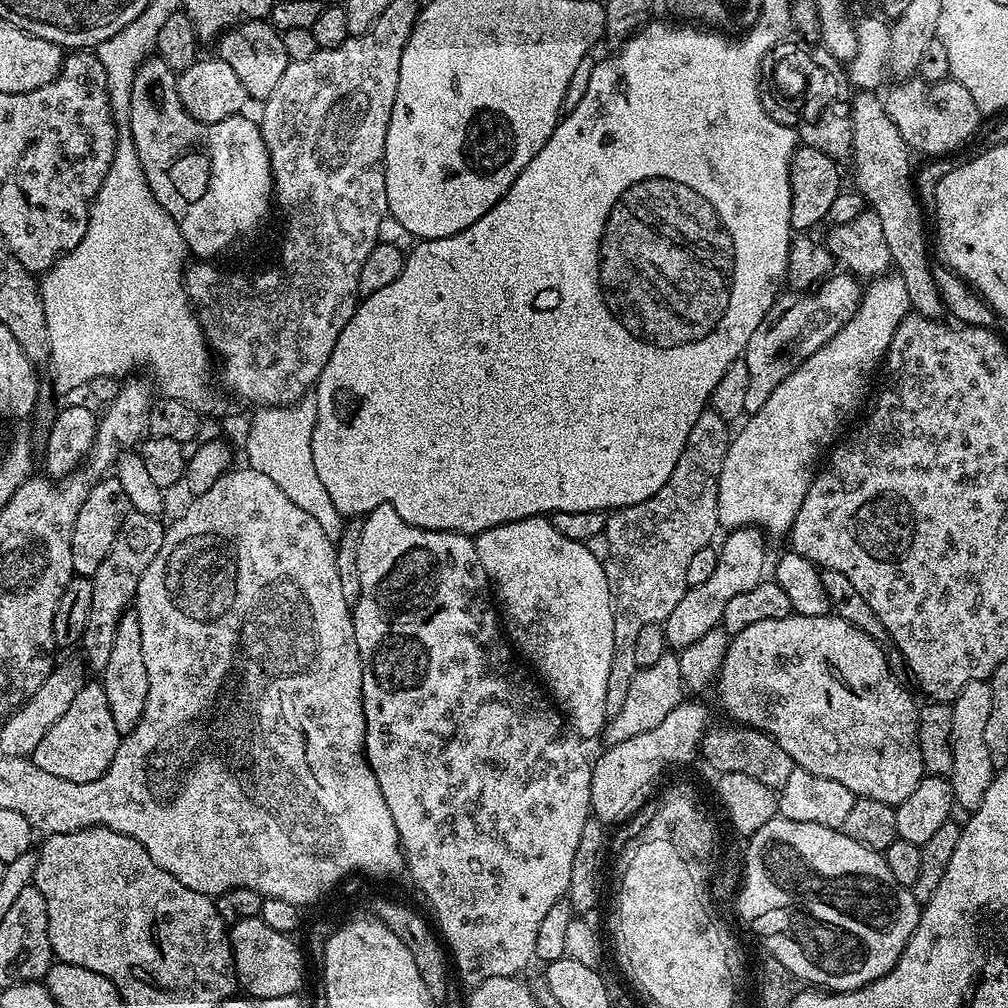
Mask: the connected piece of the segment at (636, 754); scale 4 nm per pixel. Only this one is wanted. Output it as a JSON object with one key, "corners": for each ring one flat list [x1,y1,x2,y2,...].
{"corners":[[681,702,666,714,666,719,654,730,646,734,634,734,626,742,608,744,600,757,591,761,592,777,590,778,591,815,605,826,620,824,628,820,644,800,640,795,663,774,664,768,671,764,684,764,693,755,697,755,700,742,704,739,704,708,700,704]]}

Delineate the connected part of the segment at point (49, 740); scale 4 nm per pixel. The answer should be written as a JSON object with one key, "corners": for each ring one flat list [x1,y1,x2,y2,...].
{"corners":[[81,683,80,689,74,694,74,702,66,709,66,714,46,730,46,738,38,742,30,759,36,763,38,770,46,770,46,774,55,774,57,778,66,778,70,782,94,782,110,766,114,754,118,750,122,734,118,726,114,726,114,718,110,715,110,704,106,702,106,690,103,683]]}

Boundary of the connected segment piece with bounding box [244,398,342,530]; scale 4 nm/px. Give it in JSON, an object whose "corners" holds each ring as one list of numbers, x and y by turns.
{"corners":[[312,398,297,400,295,404,278,408,257,407,252,416,252,425,248,428,248,437,244,440,244,452,248,455,247,467,266,474,290,497,306,514,314,517,318,526,329,530,339,529,342,524,340,511,330,502,326,486,318,482,312,457,312,435,316,421,316,401]]}

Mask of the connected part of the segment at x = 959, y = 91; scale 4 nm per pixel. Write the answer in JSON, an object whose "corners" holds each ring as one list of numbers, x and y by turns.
{"corners":[[908,78,886,96,886,107,898,134,902,134,913,153,925,152,928,156,944,156,960,148,976,132,982,113,974,102,970,90,951,78,927,84,919,78]]}

